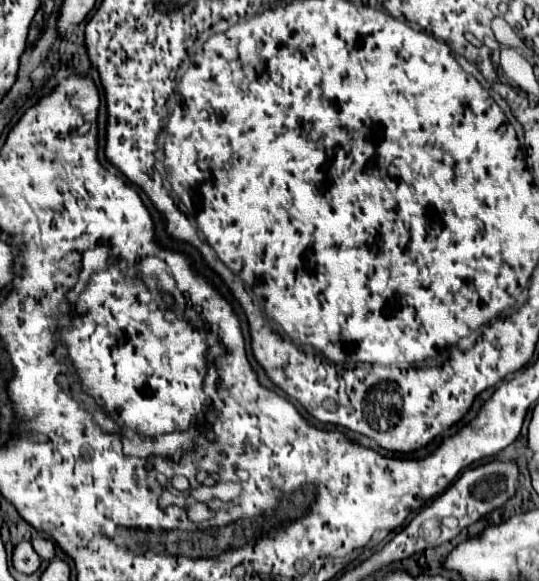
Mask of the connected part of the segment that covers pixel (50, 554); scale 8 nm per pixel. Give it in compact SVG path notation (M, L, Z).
M36 538L36 540L32 540L32 546L42 560L54 560L56 558L56 546L50 538Z

